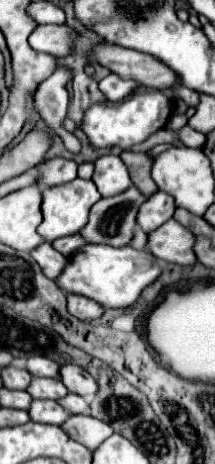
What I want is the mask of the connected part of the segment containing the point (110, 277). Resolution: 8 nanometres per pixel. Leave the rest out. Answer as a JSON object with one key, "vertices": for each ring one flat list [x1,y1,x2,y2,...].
{"vertices":[[84,244,74,256,68,258,62,276,56,284,66,294,86,296,104,308,128,308,132,306,140,292,160,276,162,268,148,250,134,250,132,246,106,246,106,244]]}

